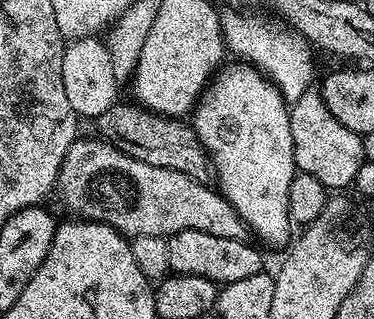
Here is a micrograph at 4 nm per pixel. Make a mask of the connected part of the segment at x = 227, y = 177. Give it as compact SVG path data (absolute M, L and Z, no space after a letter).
M244 62L233 64L229 70L222 69L210 81L209 88L202 93L197 108L191 114L191 127L196 130L199 142L205 147L213 162L217 180L221 182L219 191L225 197L225 201L235 209L239 218L243 218L252 235L262 240L260 243L266 249L284 249L291 240L287 190L291 190L291 182L295 175L289 121L290 105L281 96L276 85L253 65Z

